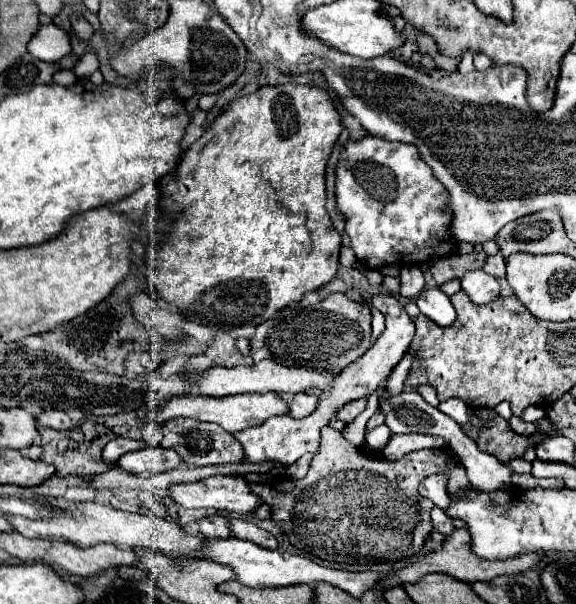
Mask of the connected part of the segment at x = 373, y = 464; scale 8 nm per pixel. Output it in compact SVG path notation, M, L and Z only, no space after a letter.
M325 425L321 429L321 447L311 461L309 473L305 479L293 481L289 477L279 477L277 483L251 483L251 489L261 495L261 499L271 505L273 521L285 527L285 533L299 551L303 551L309 559L333 567L333 569L347 569L347 571L365 571L373 569L383 573L383 565L391 565L399 559L411 559L415 553L421 553L429 535L431 535L431 507L433 501L423 497L417 489L421 481L429 475L445 473L449 475L447 491L451 495L459 493L461 489L471 489L465 469L461 465L449 467L449 453L441 449L421 449L407 453L399 461L389 461L385 457L371 457L369 453L361 453L355 445L351 445L341 433L333 431L333 427Z

